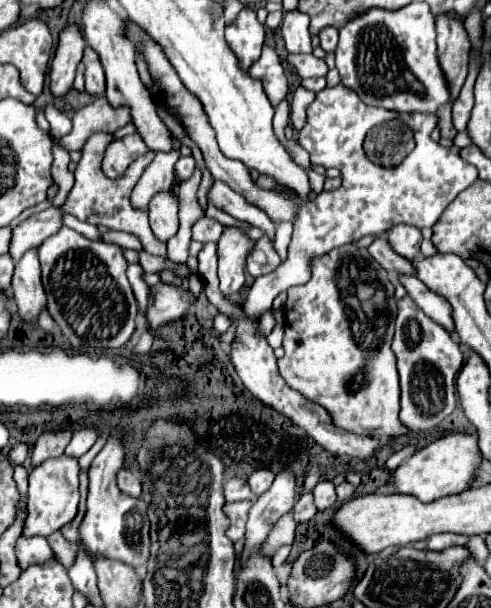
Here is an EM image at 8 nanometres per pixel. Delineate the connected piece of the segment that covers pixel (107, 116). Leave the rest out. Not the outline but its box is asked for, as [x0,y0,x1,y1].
[60,97,130,151]

